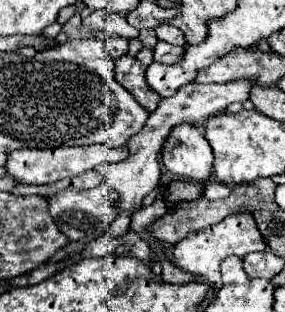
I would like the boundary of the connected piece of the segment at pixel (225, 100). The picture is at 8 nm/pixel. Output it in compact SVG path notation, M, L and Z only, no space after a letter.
M236 80L234 84L206 84L206 86L194 82L186 88L180 88L178 94L162 100L158 104L158 108L150 114L142 132L132 136L132 140L128 140L128 154L130 156L118 164L102 164L96 168L106 178L106 182L116 192L120 192L118 214L138 208L142 204L142 198L160 184L160 150L176 126L198 124L198 120L206 120L210 116L216 116L220 112L224 112L224 108L232 102L248 100L248 92L250 92L250 84L242 84L242 80Z

